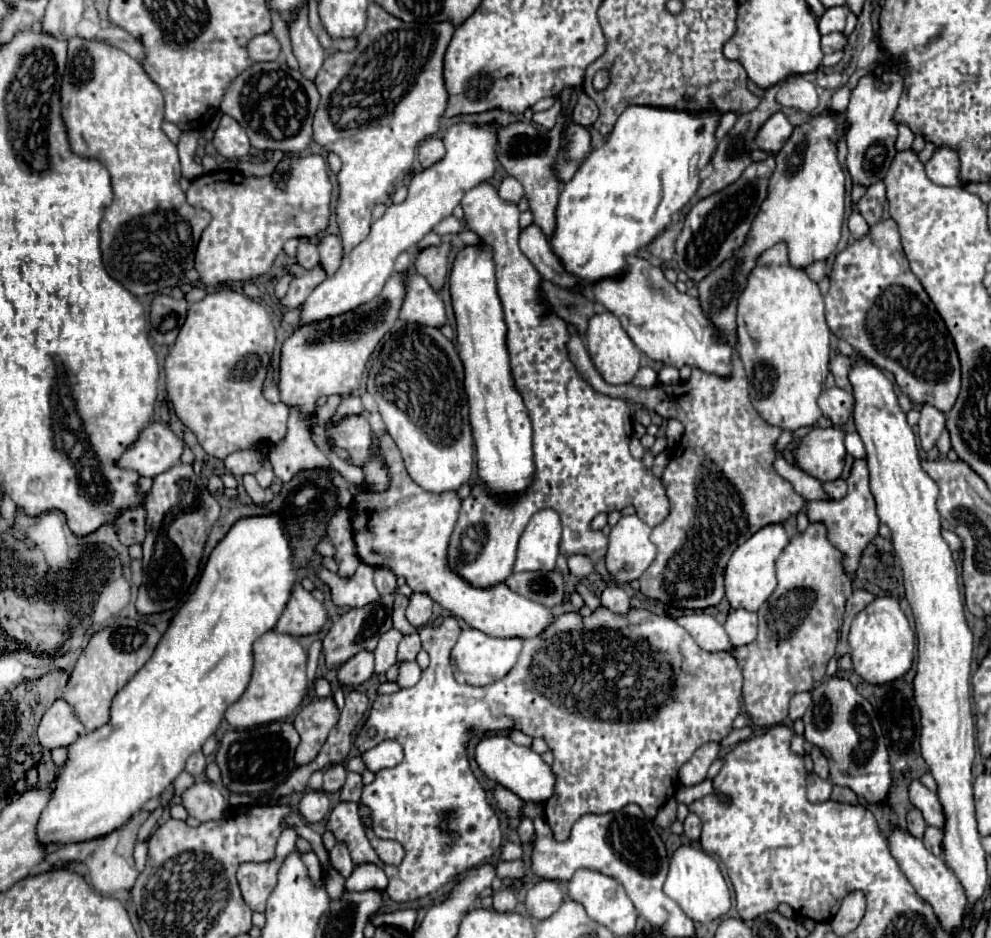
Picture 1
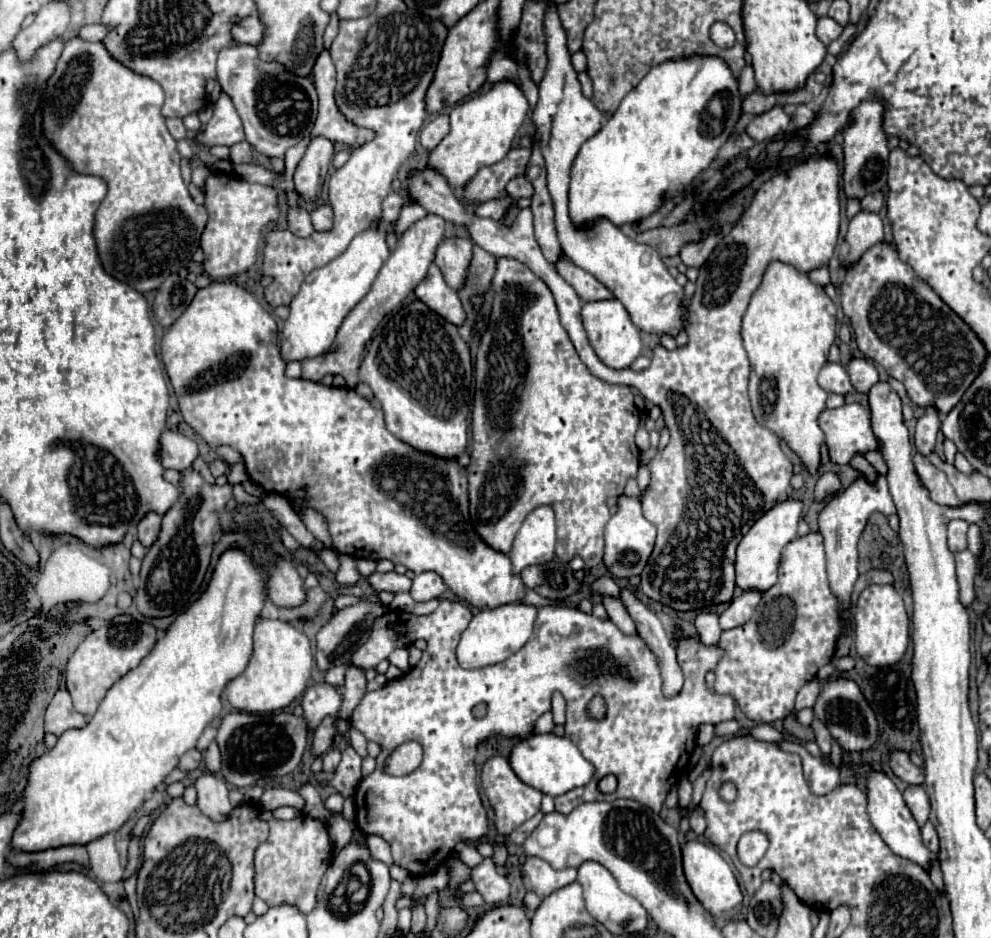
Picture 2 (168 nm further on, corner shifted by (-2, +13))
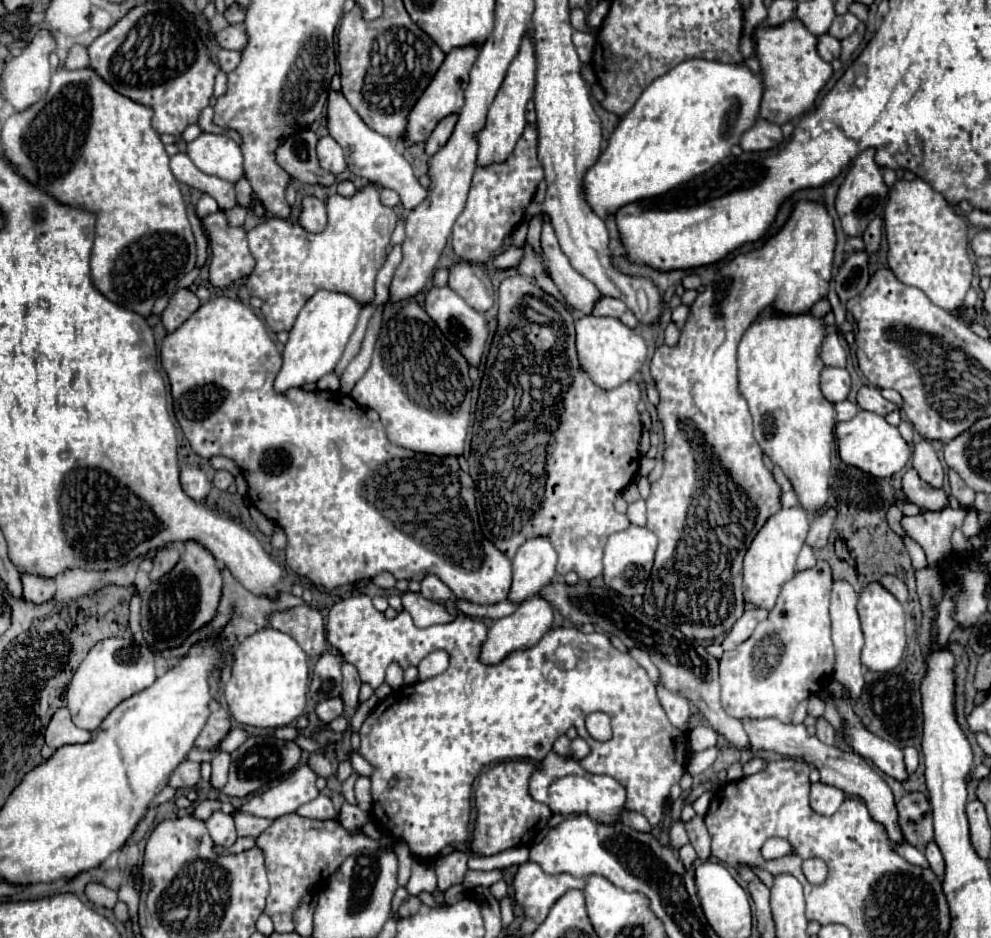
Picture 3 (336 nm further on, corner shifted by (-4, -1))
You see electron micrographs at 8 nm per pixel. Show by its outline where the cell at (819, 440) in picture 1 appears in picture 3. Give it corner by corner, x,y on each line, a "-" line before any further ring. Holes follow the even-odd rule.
860,410
852,420
848,422
840,422
836,426
836,438
838,438
838,450
840,450
840,458
846,464
858,466
864,472
872,474
872,476
892,476
896,472
900,472
906,462
912,456
912,450
908,446
908,442
900,436
898,428
890,426
886,422
884,416
876,414
876,412
866,412

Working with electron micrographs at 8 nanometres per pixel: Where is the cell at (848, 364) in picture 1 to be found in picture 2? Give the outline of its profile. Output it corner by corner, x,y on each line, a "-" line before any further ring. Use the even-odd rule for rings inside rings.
852,358
846,366
846,372
850,376
852,386
864,394
870,390
872,384
878,382
878,370
868,358

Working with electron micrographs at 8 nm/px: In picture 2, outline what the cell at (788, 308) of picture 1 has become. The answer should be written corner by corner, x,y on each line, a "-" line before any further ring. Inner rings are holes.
770,262
744,314
742,340
752,368
748,394
756,420
786,440
808,470
816,472
824,444
816,420
828,398
816,378
836,340
836,304
804,272

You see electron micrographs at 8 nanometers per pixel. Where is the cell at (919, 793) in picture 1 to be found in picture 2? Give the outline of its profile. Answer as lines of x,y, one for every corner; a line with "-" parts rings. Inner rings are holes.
892,750
892,758
890,758
890,766
894,770
894,774
904,780
906,784
914,784
914,786
920,786
924,782
924,774
918,766
914,766
908,758
906,752
898,752
898,750

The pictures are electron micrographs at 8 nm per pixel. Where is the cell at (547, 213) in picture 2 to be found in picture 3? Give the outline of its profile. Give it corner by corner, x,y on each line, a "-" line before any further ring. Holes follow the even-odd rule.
548,222
542,226
542,250
544,258
548,260
550,278
554,280
566,302
584,314
592,314
596,302
602,298
602,292
570,266
554,236
554,228

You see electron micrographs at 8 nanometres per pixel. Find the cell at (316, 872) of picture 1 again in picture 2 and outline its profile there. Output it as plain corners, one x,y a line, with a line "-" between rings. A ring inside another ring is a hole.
306,814
294,820
274,818
268,824
270,824
270,836
264,844
256,848
256,854
254,854
256,896
262,898
268,906
288,902
288,904
296,904
302,912
308,914
316,904
318,884
332,856
326,824

